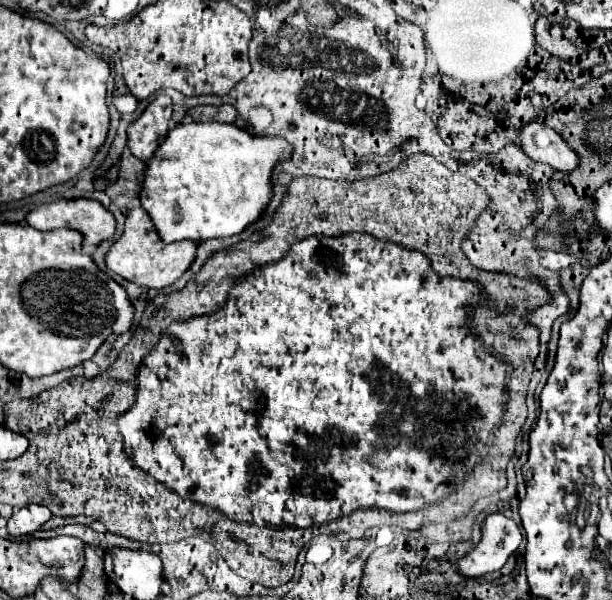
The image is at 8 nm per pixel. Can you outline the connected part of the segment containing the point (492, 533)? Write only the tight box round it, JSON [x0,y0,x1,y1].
[457,513,521,577]

